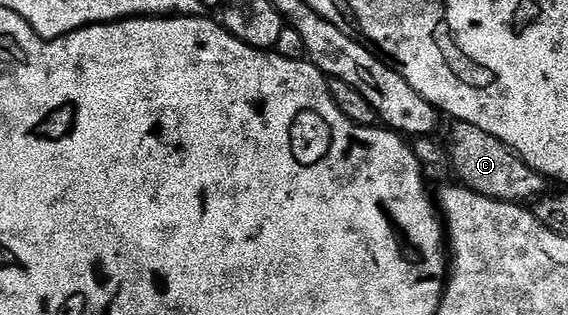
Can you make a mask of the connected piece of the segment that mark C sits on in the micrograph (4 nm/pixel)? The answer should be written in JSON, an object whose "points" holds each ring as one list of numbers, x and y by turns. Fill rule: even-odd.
{"points":[[461,123,451,124,452,132,446,138,448,156,452,158,452,169,455,178,463,186,477,191,482,197,497,199,503,203,531,204,549,190,549,180,538,173,522,157,518,157,498,137,490,137,490,133,478,129,478,125]]}

